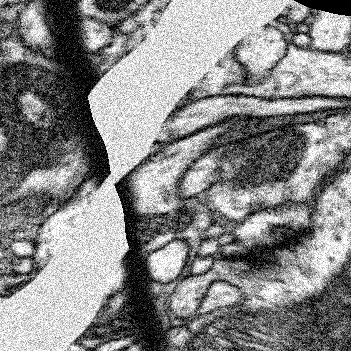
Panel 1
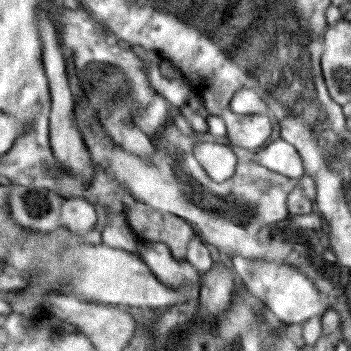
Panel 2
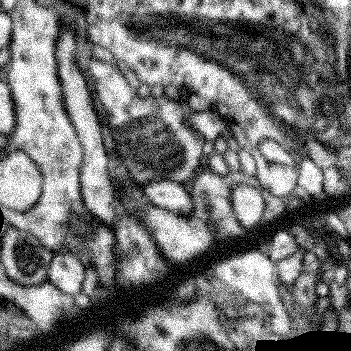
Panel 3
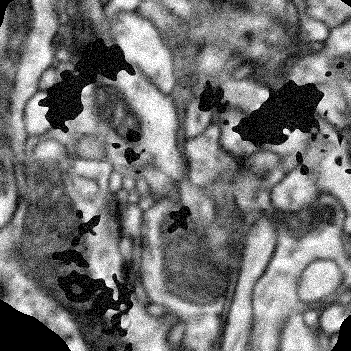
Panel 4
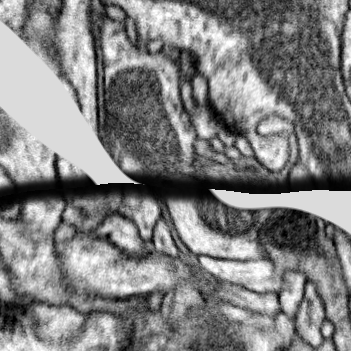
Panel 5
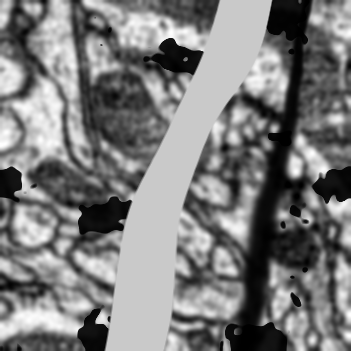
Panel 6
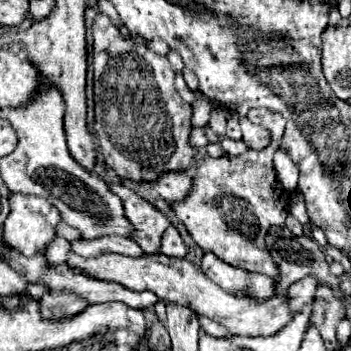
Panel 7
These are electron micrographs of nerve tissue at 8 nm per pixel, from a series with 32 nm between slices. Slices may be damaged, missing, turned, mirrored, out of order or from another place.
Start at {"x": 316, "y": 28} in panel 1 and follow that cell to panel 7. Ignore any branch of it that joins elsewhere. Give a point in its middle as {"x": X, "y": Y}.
{"x": 13, "y": 81}

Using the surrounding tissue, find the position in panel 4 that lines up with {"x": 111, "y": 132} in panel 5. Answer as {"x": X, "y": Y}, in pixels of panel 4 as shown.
{"x": 228, "y": 263}

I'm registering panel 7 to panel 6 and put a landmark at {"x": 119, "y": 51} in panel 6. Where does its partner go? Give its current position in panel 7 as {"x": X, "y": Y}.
{"x": 127, "y": 30}

